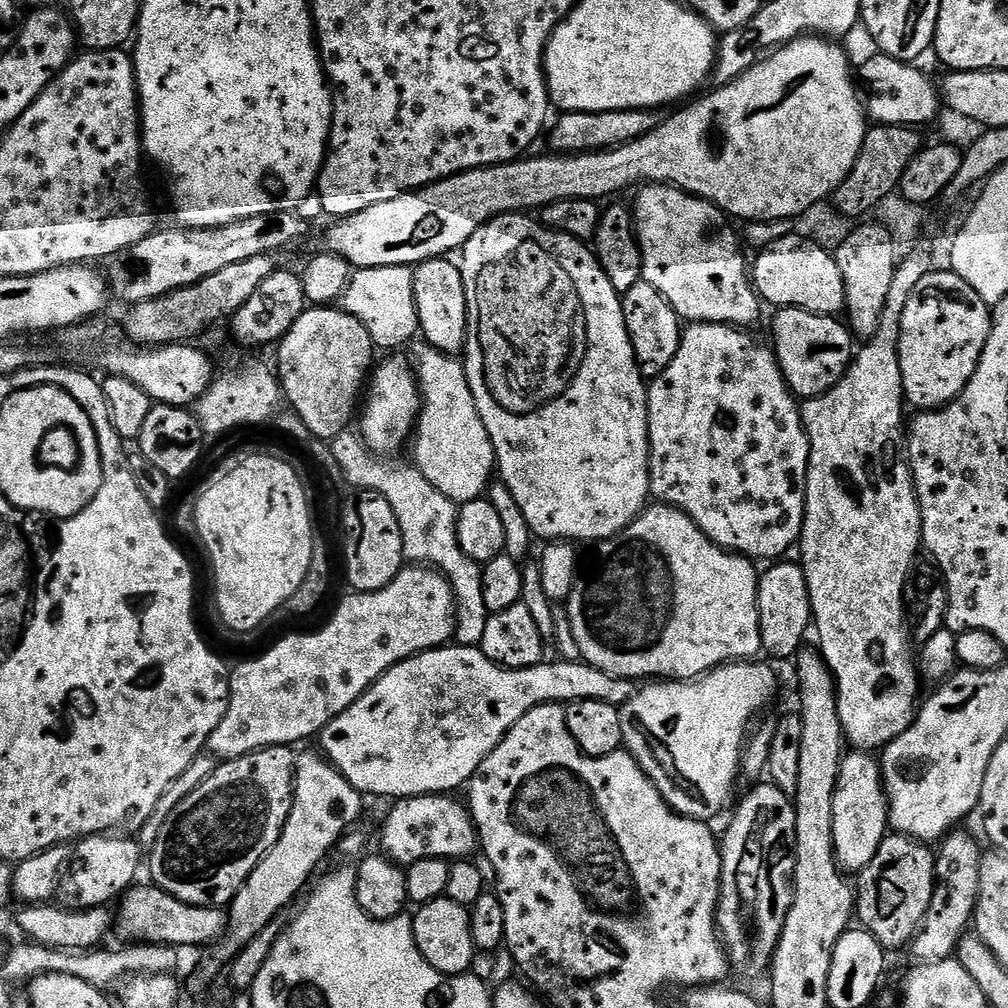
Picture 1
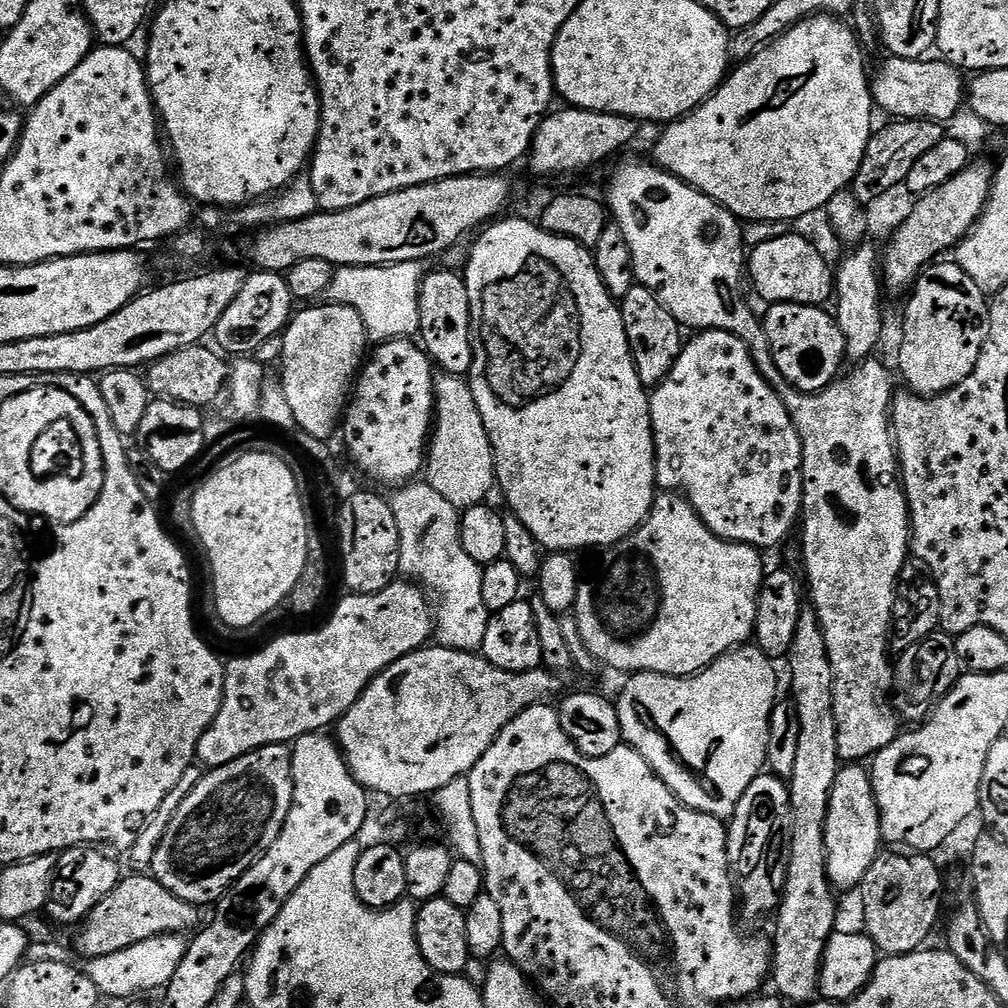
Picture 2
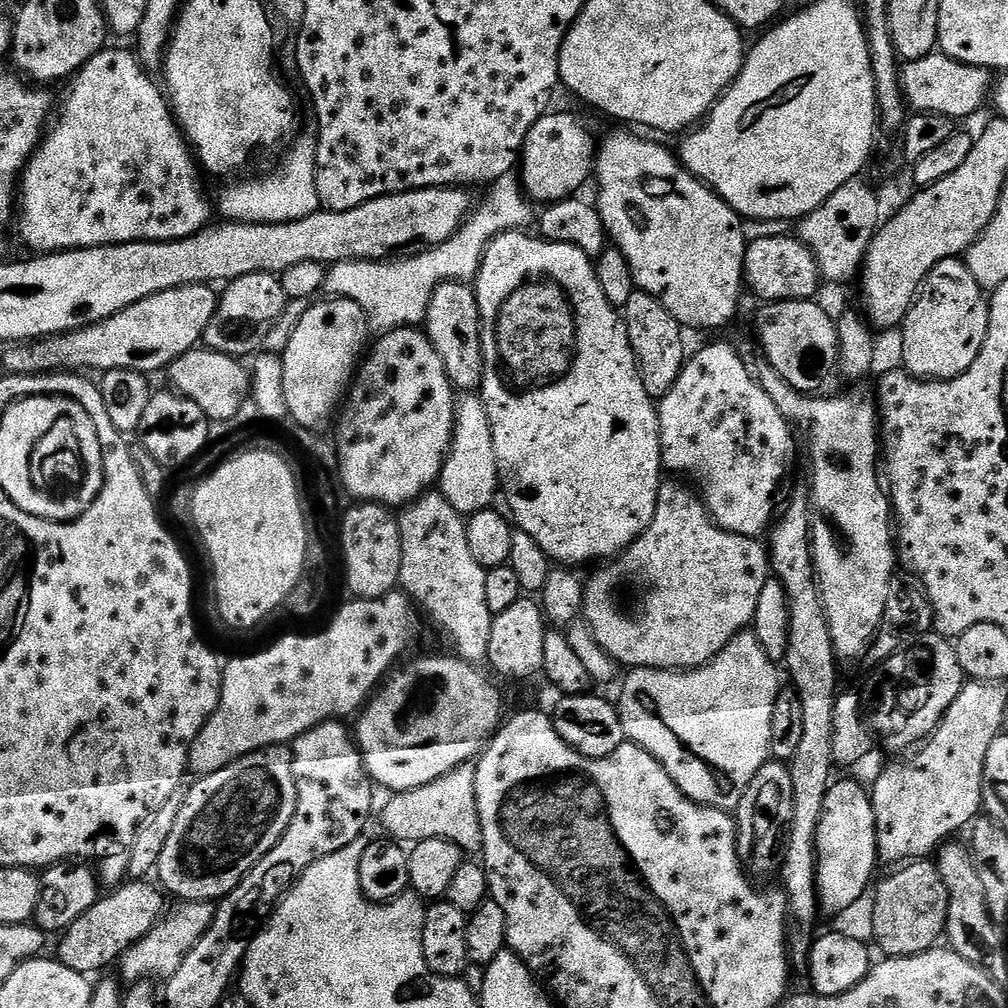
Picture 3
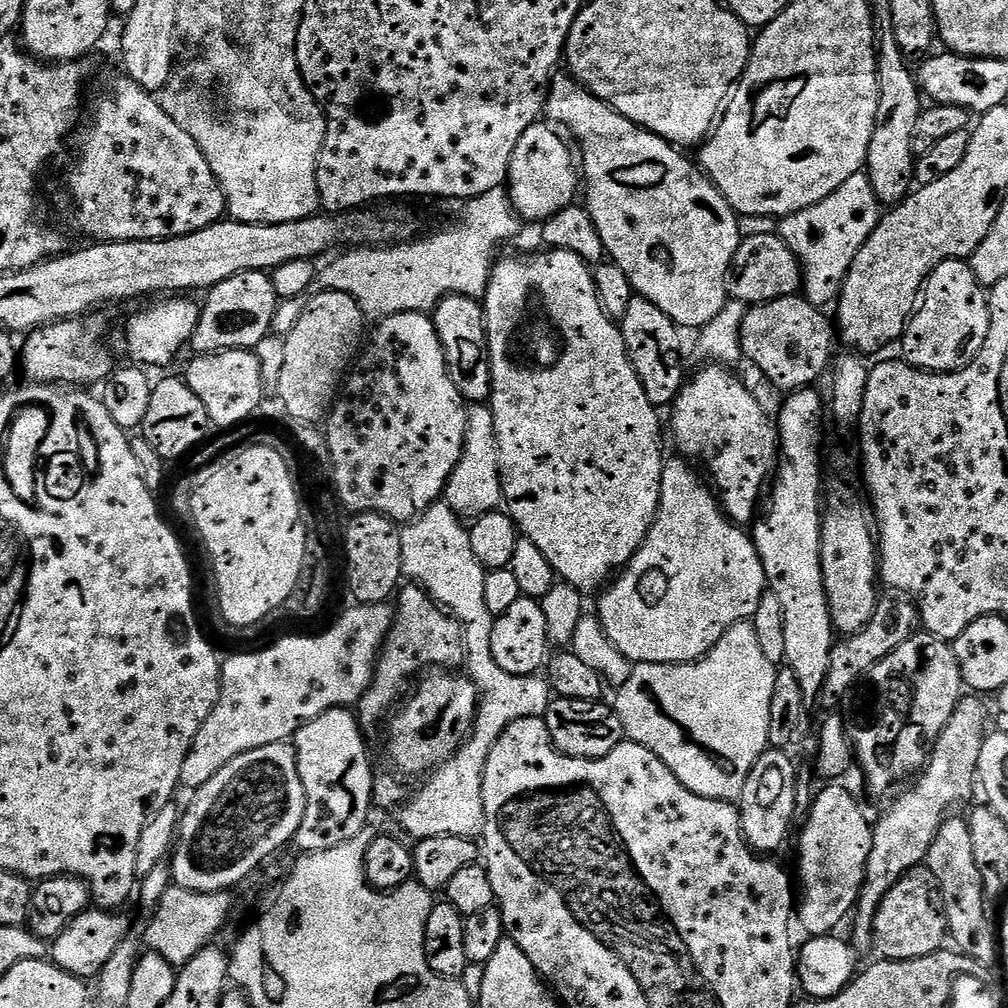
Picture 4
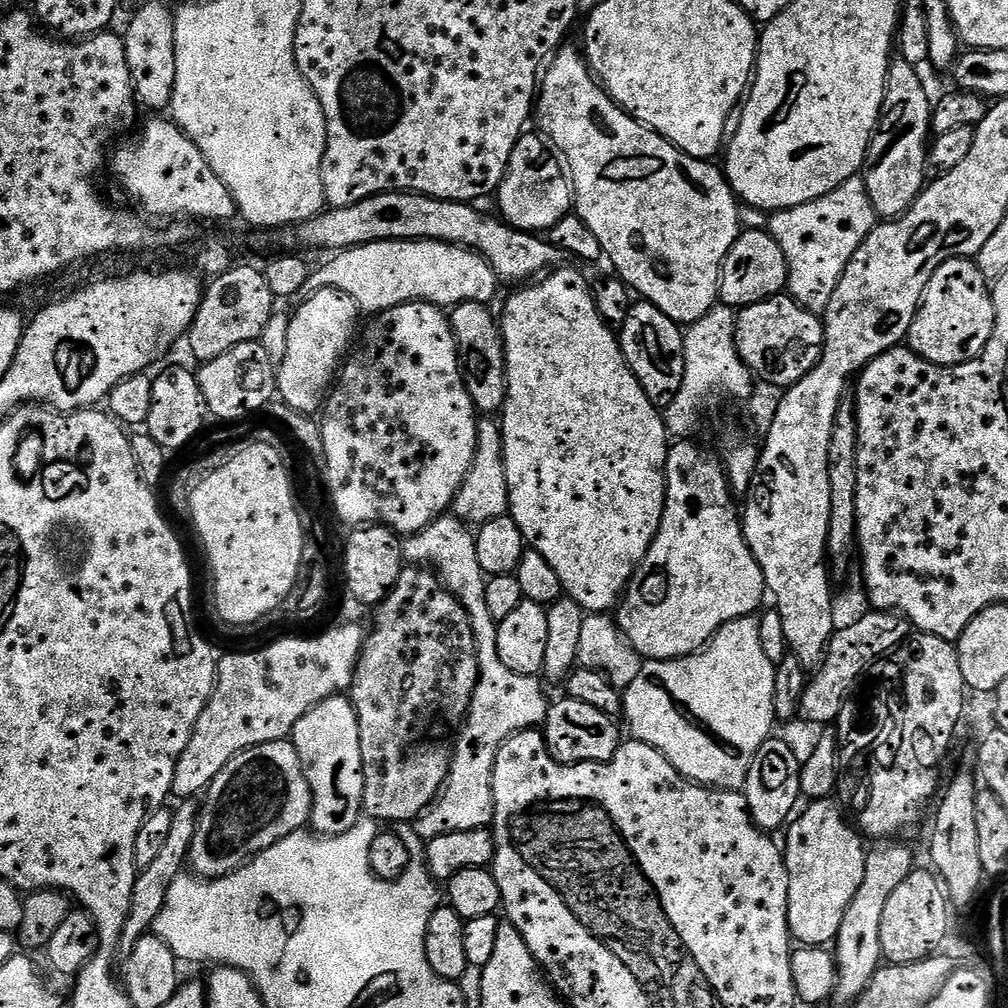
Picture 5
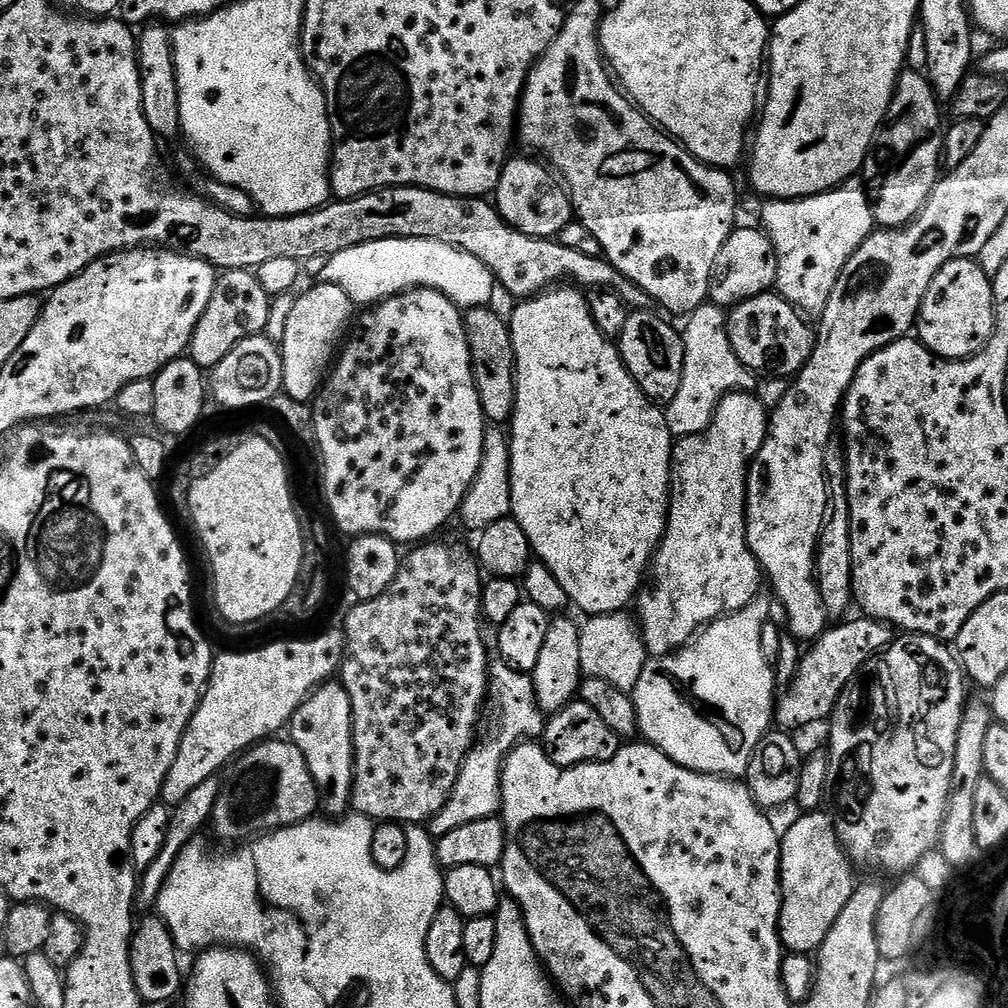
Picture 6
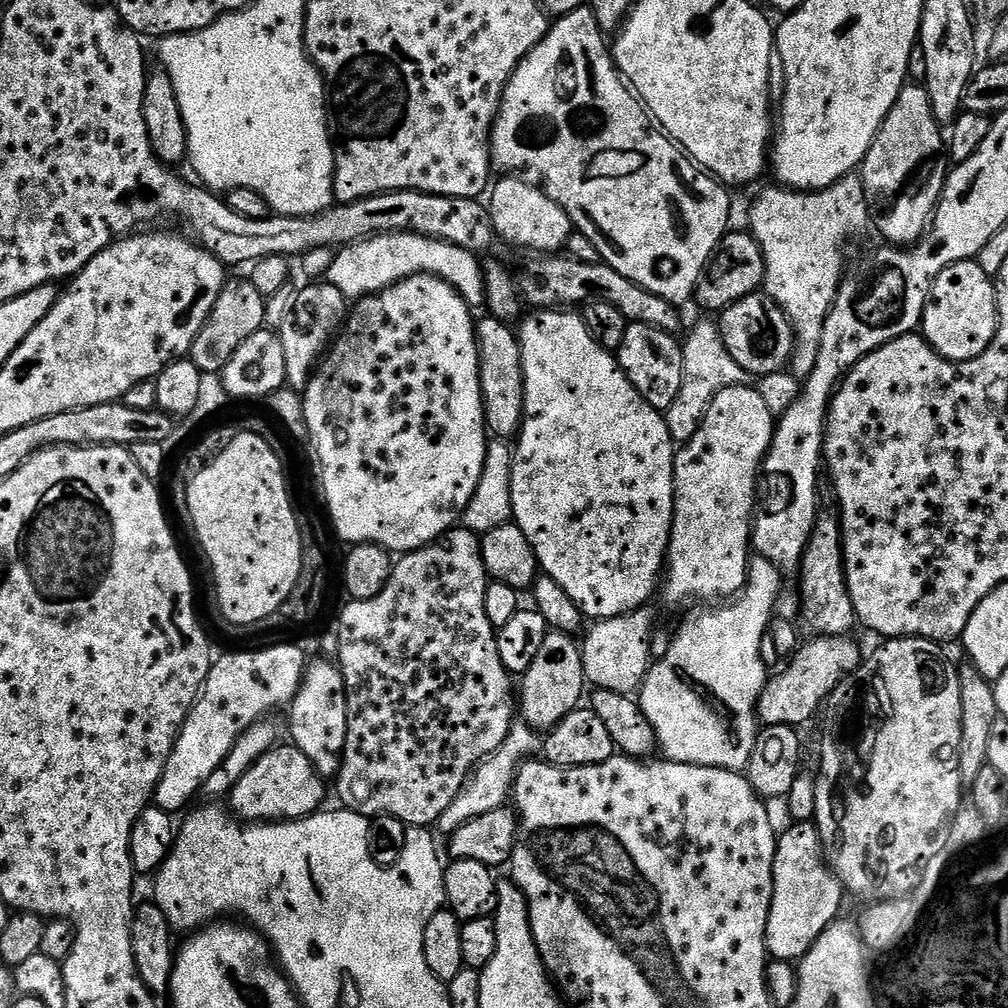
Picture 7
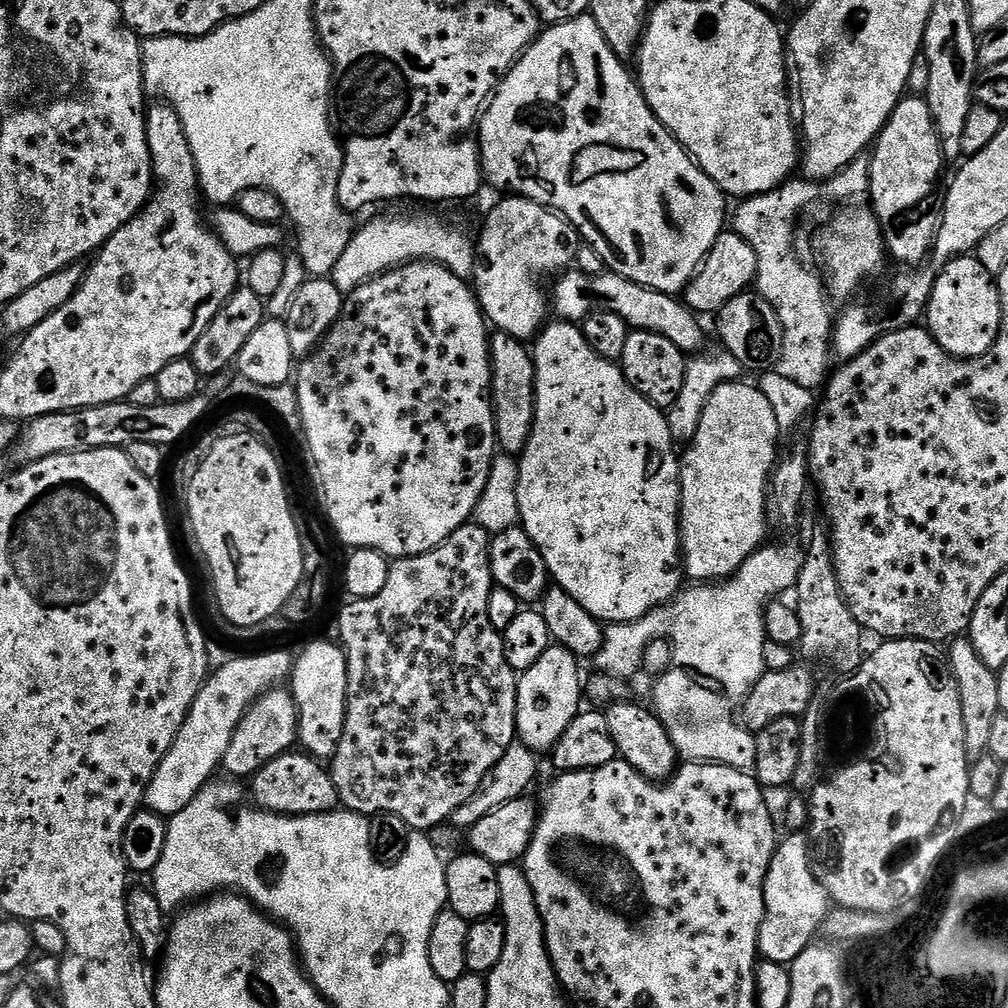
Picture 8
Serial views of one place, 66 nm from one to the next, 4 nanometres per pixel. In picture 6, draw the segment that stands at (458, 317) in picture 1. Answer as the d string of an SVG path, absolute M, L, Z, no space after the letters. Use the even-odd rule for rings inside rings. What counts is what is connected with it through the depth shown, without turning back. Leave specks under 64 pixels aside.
M495 307L470 308L463 313L464 329L470 346L472 373L482 402L484 419L489 425L504 426L511 421L516 401L516 359L510 324L495 312Z

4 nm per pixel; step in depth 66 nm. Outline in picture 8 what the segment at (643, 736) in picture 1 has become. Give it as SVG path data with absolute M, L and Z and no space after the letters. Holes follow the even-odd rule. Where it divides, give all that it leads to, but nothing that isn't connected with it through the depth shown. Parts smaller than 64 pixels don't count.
M770 544L750 554L750 558L746 558L746 562L742 562L739 570L727 580L696 582L688 586L692 588L685 587L676 597L680 601L678 644L668 667L655 677L656 685L652 688L650 704L668 731L668 737L674 742L677 757L681 761L725 764L741 770L755 769L756 736L744 727L734 713L766 671L763 662L763 644L766 641L764 613L770 598L779 597L776 595L787 588L788 591L795 589L804 558L801 545Z

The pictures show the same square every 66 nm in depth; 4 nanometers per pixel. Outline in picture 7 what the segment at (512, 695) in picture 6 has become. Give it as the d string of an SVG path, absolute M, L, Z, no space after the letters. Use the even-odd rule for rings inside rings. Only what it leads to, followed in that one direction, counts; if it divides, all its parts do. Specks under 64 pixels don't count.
M523 722L512 723L510 734L506 734L506 742L502 742L502 746L498 746L494 754L490 754L481 764L476 765L475 772L468 777L468 783L464 785L458 798L450 802L450 806L436 821L435 831L445 832L445 834L454 833L462 826L466 826L466 822L474 818L482 818L482 814L490 814L490 810L505 807L512 794L512 785L516 783L517 770L529 758L535 757L541 748L542 736L537 729Z

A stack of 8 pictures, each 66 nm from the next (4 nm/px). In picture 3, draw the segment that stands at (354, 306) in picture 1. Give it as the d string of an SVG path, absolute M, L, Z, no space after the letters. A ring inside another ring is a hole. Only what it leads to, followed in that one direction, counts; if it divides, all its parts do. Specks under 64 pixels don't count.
M515 171L507 172L506 174L502 174L502 178L498 178L497 180L490 185L487 189L488 192L488 200L484 200L480 205L475 205L474 211L465 219L464 223L461 224L458 231L450 237L446 242L442 242L438 246L434 246L433 248L427 248L425 252L418 252L414 256L405 256L403 258L393 258L390 260L343 260L342 262L338 262L337 264L331 265L325 271L324 274L324 286L323 291L325 293L331 294L333 297L342 299L342 300L353 300L354 302L358 302L358 306L362 306L362 310L366 315L368 315L368 323L371 325L373 329L377 328L377 333L383 334L386 332L391 332L393 328L406 328L409 326L420 326L424 323L424 316L428 313L428 307L430 306L430 298L434 294L434 290L439 284L444 284L447 280L458 280L461 282L472 282L475 281L476 275L478 274L478 270L480 269L480 263L482 262L482 258L484 257L484 251L488 248L488 243L491 242L495 236L500 236L504 232L514 232L517 230L527 229L529 226L528 223L533 223L534 220L534 212L532 216L532 207L534 207L533 201L529 199L527 195L525 195L523 183L517 175Z

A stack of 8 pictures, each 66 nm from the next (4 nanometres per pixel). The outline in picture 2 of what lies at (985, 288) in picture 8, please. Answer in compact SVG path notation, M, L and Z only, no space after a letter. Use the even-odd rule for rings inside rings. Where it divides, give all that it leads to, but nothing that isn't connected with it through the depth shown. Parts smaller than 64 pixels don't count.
M933 262L916 277L912 297L904 308L904 337L900 340L900 372L909 389L917 396L937 396L962 382L976 369L982 346L988 337L990 300L983 288L955 262Z

